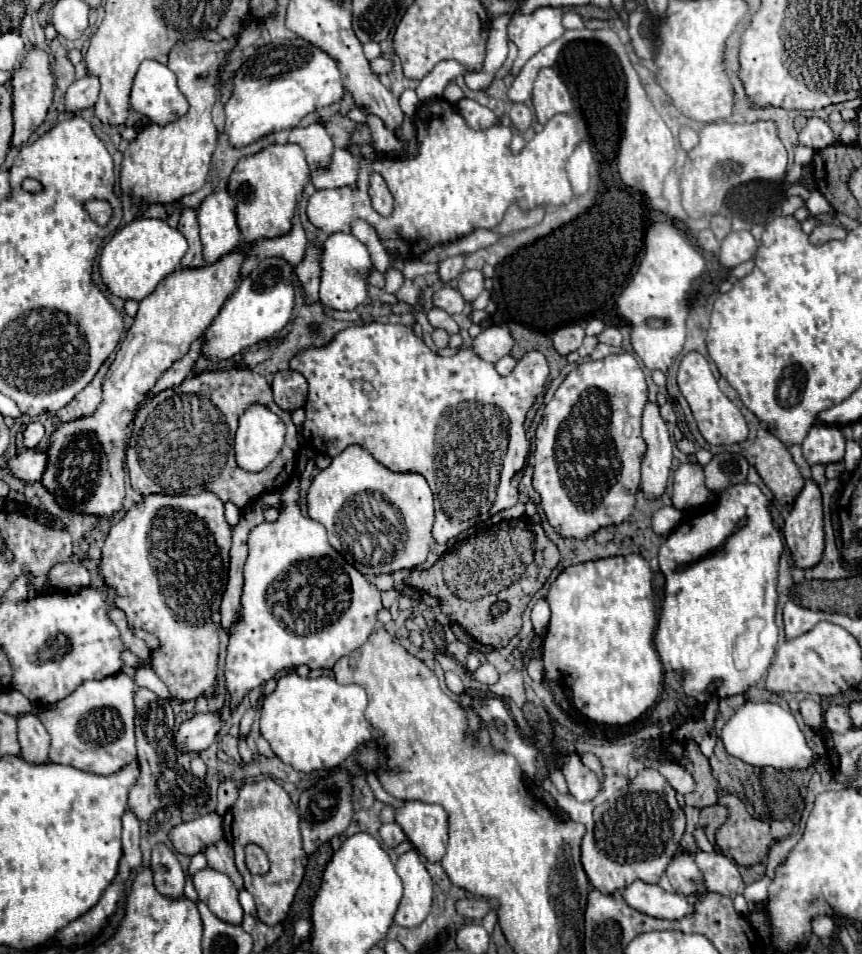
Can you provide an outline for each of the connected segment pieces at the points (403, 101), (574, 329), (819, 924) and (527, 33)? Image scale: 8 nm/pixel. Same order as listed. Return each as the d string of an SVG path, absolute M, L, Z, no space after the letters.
M404 90L402 96L398 98L398 102L400 102L400 108L402 108L402 112L406 116L414 116L416 108L420 106L420 100L418 100L418 96L416 96L414 90Z
M570 324L566 328L558 328L558 332L552 334L552 340L554 340L554 348L558 350L558 354L568 356L570 352L580 348L580 344L584 340L584 326Z
M816 916L814 920L812 920L812 932L816 934L816 936L820 936L820 938L828 938L828 936L832 936L834 934L834 920L830 918L830 916Z
M538 8L530 14L514 12L508 22L508 40L518 46L518 58L512 66L512 74L516 74L530 56L558 40L564 34L562 28L562 8Z

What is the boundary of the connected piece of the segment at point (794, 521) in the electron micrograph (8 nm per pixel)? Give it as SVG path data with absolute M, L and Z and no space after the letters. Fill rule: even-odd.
M812 478L806 480L788 518L784 520L784 540L796 566L810 568L820 562L824 552L822 494Z

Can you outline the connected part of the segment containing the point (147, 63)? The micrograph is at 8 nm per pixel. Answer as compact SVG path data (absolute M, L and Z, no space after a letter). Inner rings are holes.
M144 60L140 64L132 84L130 104L138 114L162 126L178 120L188 110L188 102L178 90L176 76L168 66L156 60Z

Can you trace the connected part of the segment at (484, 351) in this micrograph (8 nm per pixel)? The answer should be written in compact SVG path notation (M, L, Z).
M488 326L488 328L484 328L476 338L474 338L474 352L482 358L482 360L486 360L486 362L498 362L502 356L508 356L510 354L510 350L512 350L512 346L514 346L514 336L510 334L510 330L506 328L506 326Z

